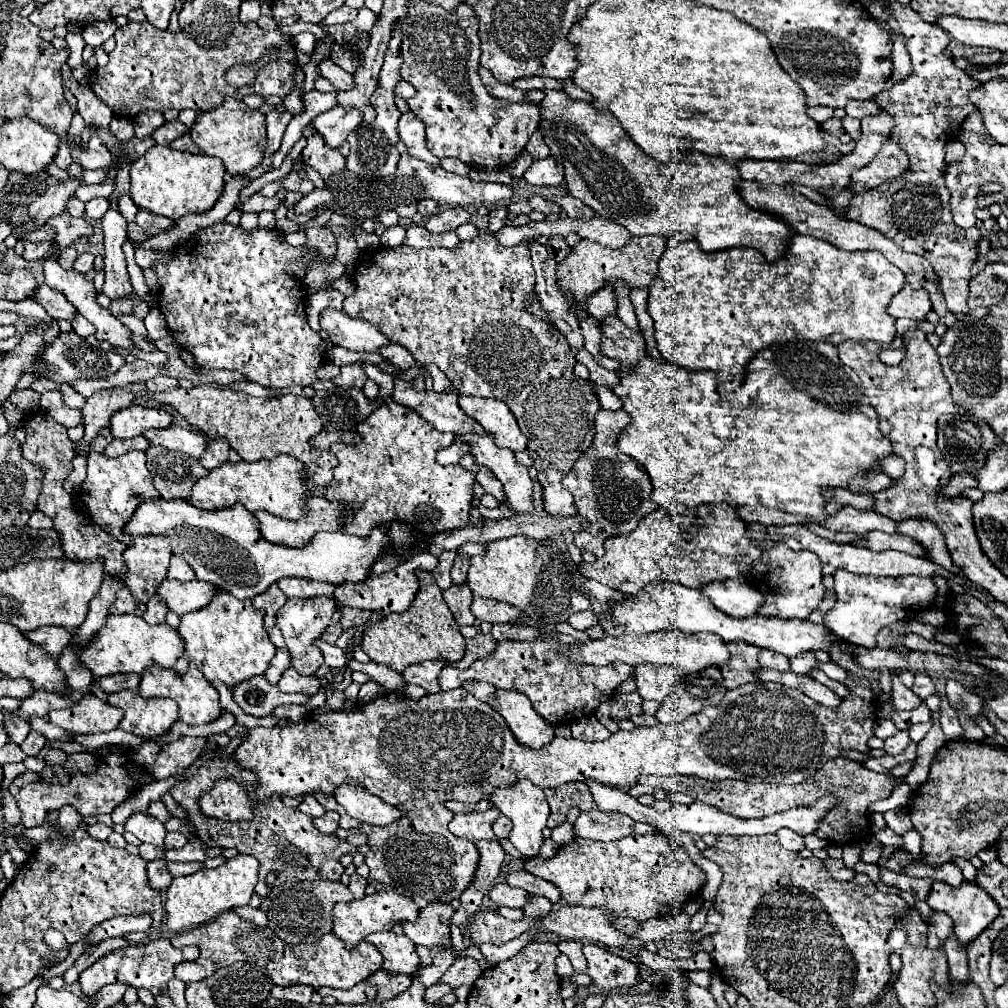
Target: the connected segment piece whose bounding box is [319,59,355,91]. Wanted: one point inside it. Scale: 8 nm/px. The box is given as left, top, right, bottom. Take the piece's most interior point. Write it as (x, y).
(342, 80)

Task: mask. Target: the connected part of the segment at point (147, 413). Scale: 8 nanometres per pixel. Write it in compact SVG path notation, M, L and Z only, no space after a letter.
M131 405L127 409L121 409L111 417L111 433L117 439L131 439L137 435L143 435L149 429L161 429L169 427L173 423L173 415L165 409L155 407L141 407Z

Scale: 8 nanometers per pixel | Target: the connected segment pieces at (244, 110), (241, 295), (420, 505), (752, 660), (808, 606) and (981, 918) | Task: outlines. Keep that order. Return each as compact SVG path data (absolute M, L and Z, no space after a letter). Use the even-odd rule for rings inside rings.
M227 97L227 101L223 101L223 105L219 105L217 109L199 113L189 135L191 135L193 143L201 149L201 153L221 159L231 177L243 175L243 173L249 173L251 169L255 169L255 165L259 165L259 161L263 161L265 115L249 109L239 99Z
M219 221L219 223L211 225L211 227L199 229L199 231L195 233L195 239L187 243L187 249L181 247L179 253L177 253L177 257L173 257L169 263L155 263L155 265L151 267L151 269L157 273L157 279L159 279L159 285L161 285L157 303L159 303L159 309L163 311L163 315L165 315L165 321L167 321L167 327L169 327L173 339L177 341L177 345L179 345L181 349L185 349L187 353L191 353L191 355L195 357L197 367L201 367L201 369L229 369L229 371L239 371L239 373L243 373L243 377L245 377L247 381L259 383L259 385L263 385L265 389L287 389L287 387L297 387L297 385L301 385L301 387L311 387L311 385L317 381L317 369L319 369L319 365L323 365L323 353L321 353L321 349L319 349L321 343L323 343L323 339L319 337L317 331L313 331L313 329L307 325L305 305L303 305L303 301L299 301L301 281L291 273L289 265L291 265L293 259L303 259L307 253L315 253L315 255L309 259L309 265L307 265L307 269L305 269L305 271L311 271L313 265L317 265L319 261L333 263L333 261L335 261L335 251L337 251L337 237L335 237L329 229L325 229L325 227L309 227L309 229L307 229L307 243L301 245L301 247L291 247L291 245L283 239L281 231L277 231L277 229L267 231L267 229L261 229L261 227L259 227L259 229L251 231L251 233L247 233L247 231L243 231L243 229L237 227L237 225L229 225L229 223Z
M363 361L363 373L379 383L379 399L387 401L387 405L375 409L357 425L357 433L363 437L361 443L335 443L331 447L339 463L333 469L333 481L325 487L325 497L343 505L343 525L339 531L369 537L373 527L401 521L423 535L435 535L469 525L475 475L461 465L445 467L435 459L437 451L447 449L455 441L455 435L437 431L415 411L395 403L391 399L395 379L383 373L375 363ZM355 505L359 505L359 509L355 509Z
M743 641L727 643L727 647L731 653L731 659L725 665L721 665L721 673L727 689L735 689L743 683L757 681L755 671L760 668L758 655L761 649Z
M785 545L771 547L771 551L763 549L763 557L757 561L757 565L753 565L749 581L765 595L765 603L759 609L759 613L765 617L809 619L809 615L825 599L821 561L811 551L791 551Z
M935 883L931 889L931 895L927 899L927 905L933 911L947 913L953 919L955 937L959 939L959 943L963 947L967 947L975 937L979 937L979 933L983 933L991 925L991 921L995 921L995 917L999 915L999 905L975 883L965 883L959 889L953 889L953 887L943 885L943 883Z

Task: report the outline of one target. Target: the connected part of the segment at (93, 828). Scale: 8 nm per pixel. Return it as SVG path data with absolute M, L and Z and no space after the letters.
M95 823L95 825L87 825L87 833L93 837L93 839L99 839L99 841L107 841L107 837L111 835L113 829L109 829L107 825L103 823Z

